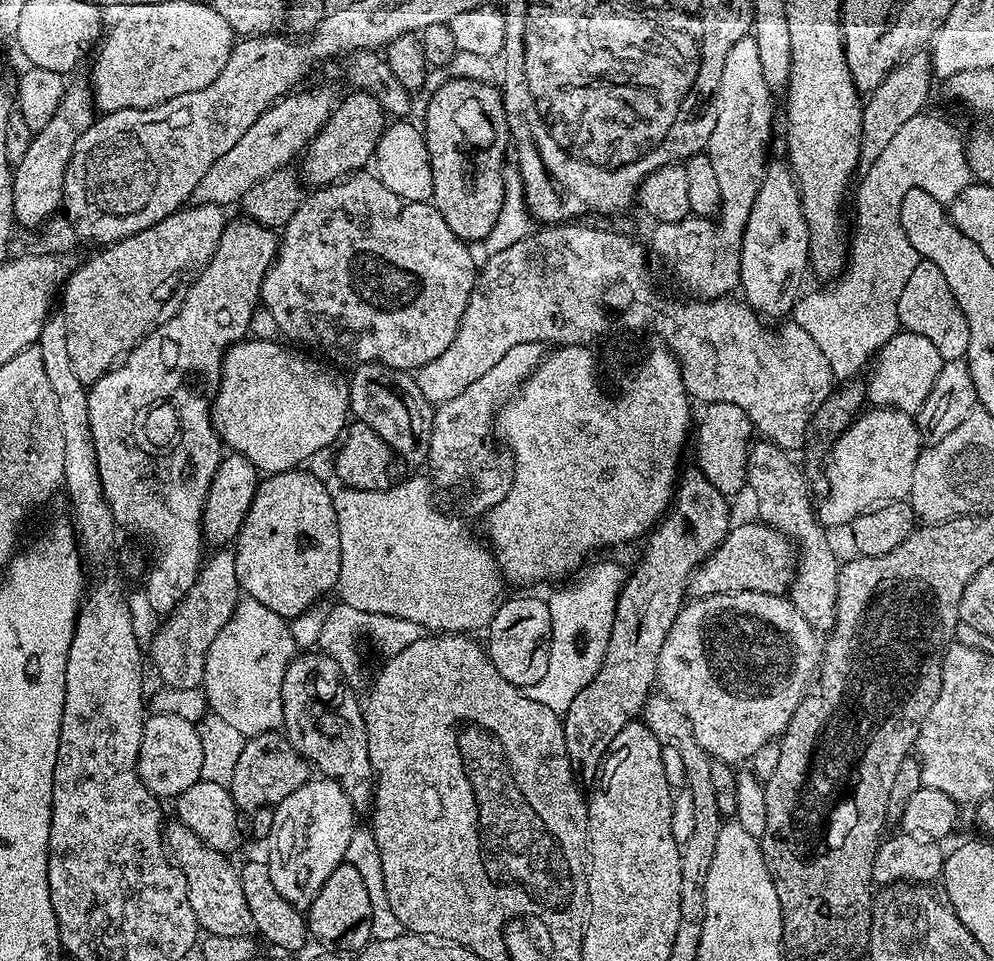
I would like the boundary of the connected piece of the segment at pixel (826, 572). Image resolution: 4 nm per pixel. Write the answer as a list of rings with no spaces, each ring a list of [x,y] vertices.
[[[757,439],[748,453],[747,485],[757,491],[759,519],[798,545],[796,575],[792,578],[792,587],[786,593],[787,599],[792,601],[798,614],[802,614],[802,618],[806,618],[806,622],[810,622],[817,633],[827,634],[836,624],[840,564],[828,545],[829,533],[818,519],[814,500],[812,504],[808,480],[803,470],[788,456],[791,455],[771,440]]]

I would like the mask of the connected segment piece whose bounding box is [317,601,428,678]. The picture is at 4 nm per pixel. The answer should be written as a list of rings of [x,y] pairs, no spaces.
[[[336,602],[325,616],[318,630],[317,647],[325,656],[332,657],[338,663],[344,676],[354,678],[360,668],[358,640],[370,636],[375,646],[386,656],[393,656],[406,650],[413,642],[418,642],[428,634],[420,624],[384,613],[370,613],[357,610],[344,602]]]

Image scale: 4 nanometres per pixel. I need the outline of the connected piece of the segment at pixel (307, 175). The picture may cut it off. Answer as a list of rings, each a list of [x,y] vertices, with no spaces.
[[[351,91],[337,103],[322,131],[305,149],[300,160],[300,172],[305,183],[314,188],[324,187],[367,167],[385,127],[386,113],[378,100],[369,92]]]

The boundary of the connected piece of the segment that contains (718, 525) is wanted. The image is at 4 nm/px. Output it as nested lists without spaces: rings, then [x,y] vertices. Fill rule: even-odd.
[[[699,470],[686,472],[679,477],[675,485],[674,499],[668,511],[643,541],[644,553],[641,554],[636,569],[627,573],[624,586],[620,589],[620,596],[616,600],[614,626],[610,630],[610,642],[603,666],[598,670],[598,674],[594,674],[591,682],[578,692],[578,698],[570,702],[563,717],[564,732],[568,736],[568,755],[573,758],[579,757],[579,752],[590,751],[595,744],[611,745],[612,739],[643,713],[644,703],[653,695],[658,684],[656,663],[658,654],[662,654],[662,642],[666,642],[666,634],[670,626],[674,626],[674,618],[678,618],[686,603],[688,580],[692,571],[722,543],[728,533],[729,497],[719,492],[714,482],[710,482],[710,478],[703,476]]]

